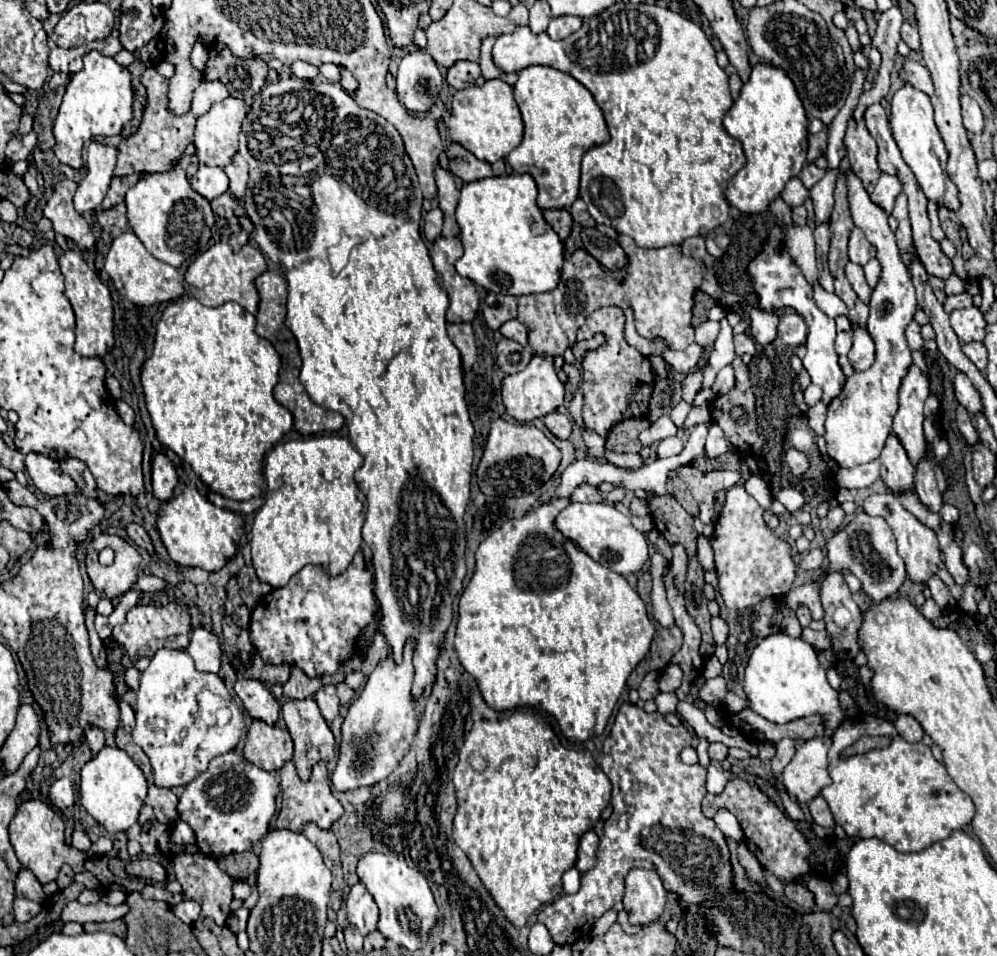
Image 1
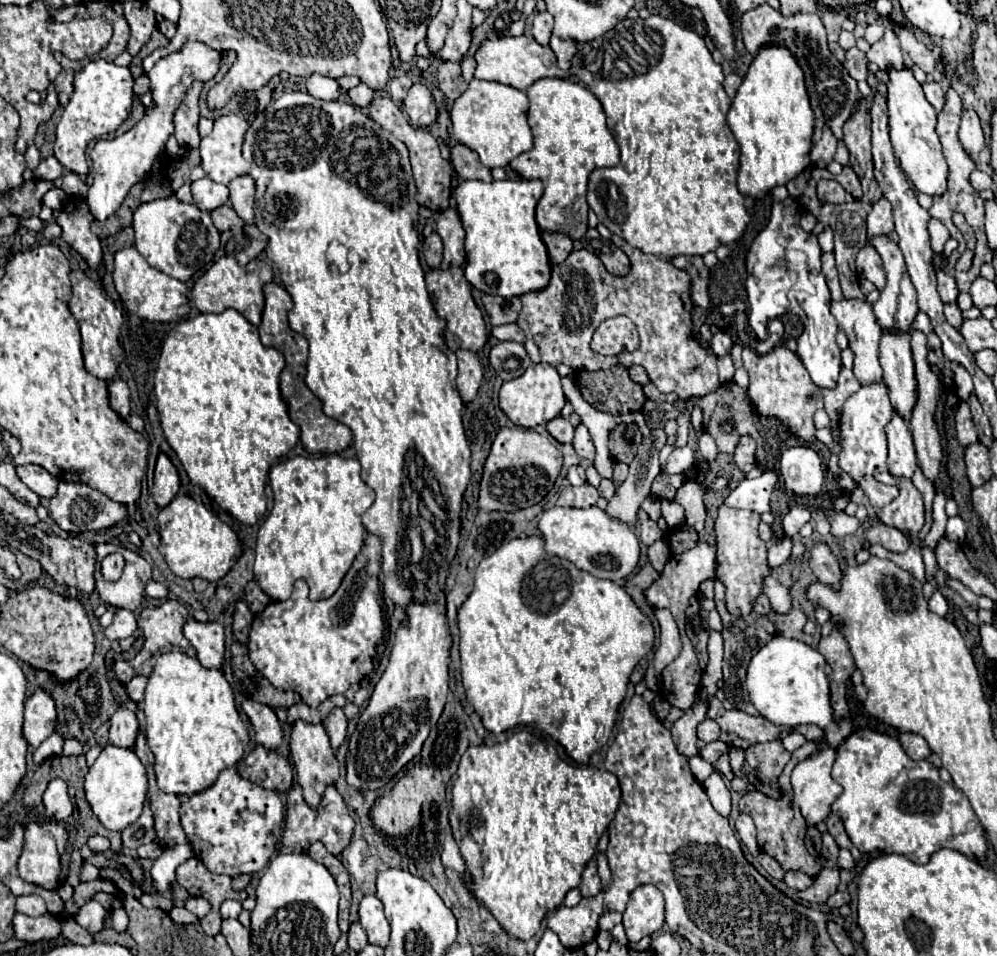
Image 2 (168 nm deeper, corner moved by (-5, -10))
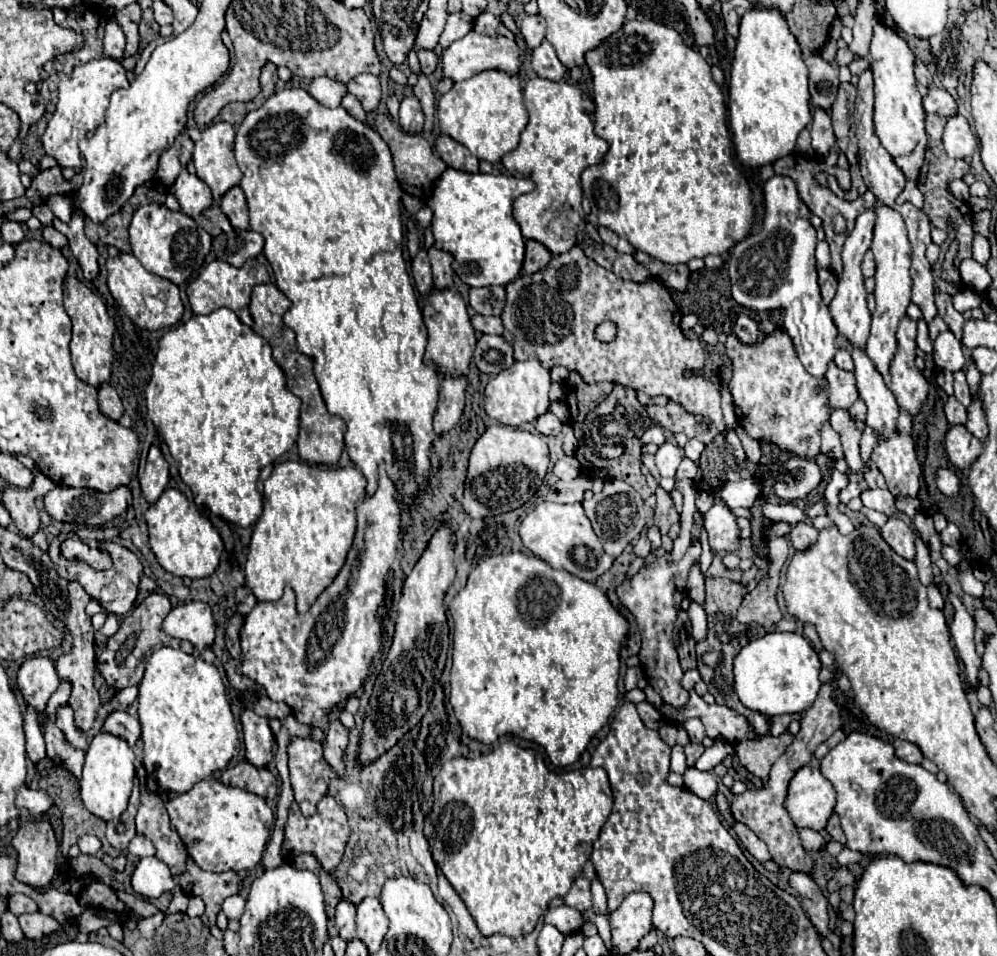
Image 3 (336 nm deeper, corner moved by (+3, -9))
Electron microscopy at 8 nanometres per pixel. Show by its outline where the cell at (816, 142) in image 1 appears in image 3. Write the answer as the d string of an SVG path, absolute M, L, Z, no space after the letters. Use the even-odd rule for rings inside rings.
M815 110L813 124L811 124L811 146L817 154L827 154L835 146L835 134L831 126L831 116L823 114L823 110Z

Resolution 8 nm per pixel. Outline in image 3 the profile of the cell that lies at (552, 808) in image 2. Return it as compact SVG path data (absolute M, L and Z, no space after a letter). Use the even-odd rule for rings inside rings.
M507 740L507 742L499 744L497 748L493 748L491 752L481 754L477 758L459 756L459 758L449 760L441 768L439 778L441 778L441 790L439 790L439 798L435 800L435 806L431 808L431 812L425 820L425 836L427 836L427 840L433 848L433 858L439 864L443 876L457 890L457 894L461 896L461 900L469 908L469 912L475 918L483 936L491 936L491 934L499 932L499 934L505 934L505 936L511 936L511 938L519 938L519 936L529 934L535 928L539 916L547 910L547 904L555 896L563 898L569 892L573 880L581 874L585 860L591 856L593 842L597 840L597 836L599 836L599 832L601 832L603 824L607 822L611 808L613 808L613 794L611 794L611 784L609 784L607 772L603 768L579 768L579 770L571 770L571 772L565 772L565 774L555 774L545 766L543 756L537 750L521 748L513 740Z

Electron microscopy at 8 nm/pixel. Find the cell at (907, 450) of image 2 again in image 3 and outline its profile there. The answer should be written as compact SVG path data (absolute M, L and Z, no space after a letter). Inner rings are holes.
M863 350L851 352L855 360L855 378L859 396L867 404L867 426L873 430L877 442L891 440L899 434L897 418L899 418L899 406L895 402L895 396L885 386L883 376L871 366L871 360Z

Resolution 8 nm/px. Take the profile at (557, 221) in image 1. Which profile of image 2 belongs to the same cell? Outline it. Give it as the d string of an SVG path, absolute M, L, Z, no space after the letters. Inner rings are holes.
M541 233L541 239L547 247L551 265L563 263L567 259L567 255L573 251L573 241L563 233Z

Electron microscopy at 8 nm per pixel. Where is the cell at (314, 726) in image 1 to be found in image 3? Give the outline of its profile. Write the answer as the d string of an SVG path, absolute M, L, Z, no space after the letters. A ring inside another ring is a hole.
M295 736L287 748L289 774L295 800L305 816L315 812L317 802L325 796L331 766L323 760L323 746L313 738Z

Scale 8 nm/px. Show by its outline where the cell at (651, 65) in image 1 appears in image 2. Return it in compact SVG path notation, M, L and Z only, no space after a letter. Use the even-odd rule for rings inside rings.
M651 15L647 19L625 19L621 21L615 29L611 29L609 33L605 33L603 37L591 41L591 43L579 43L577 45L577 53L573 57L571 69L569 71L561 71L555 65L555 55L549 47L539 45L533 37L499 37L495 41L491 39L483 39L477 47L477 51L473 53L475 59L475 79L485 79L485 81L497 81L497 83L505 83L511 85L515 89L525 91L531 83L535 83L537 79L545 79L545 77L565 77L569 79L571 75L577 75L587 89L601 101L603 111L607 115L607 127L613 133L619 149L621 149L621 163L615 169L595 169L589 177L589 187L587 187L587 203L589 207L595 211L595 215L599 217L599 221L615 235L623 237L631 247L641 249L643 253L651 253L663 259L671 259L677 255L705 255L709 251L715 251L719 245L731 245L735 241L739 241L743 237L743 231L749 223L749 213L745 209L745 197L739 193L737 189L737 171L739 171L739 143L735 141L729 125L727 125L727 111L731 107L731 99L727 97L725 89L723 89L723 71L721 65L717 65L705 45L705 41L691 29L683 29L677 23L673 23L671 19L663 19L659 15Z

